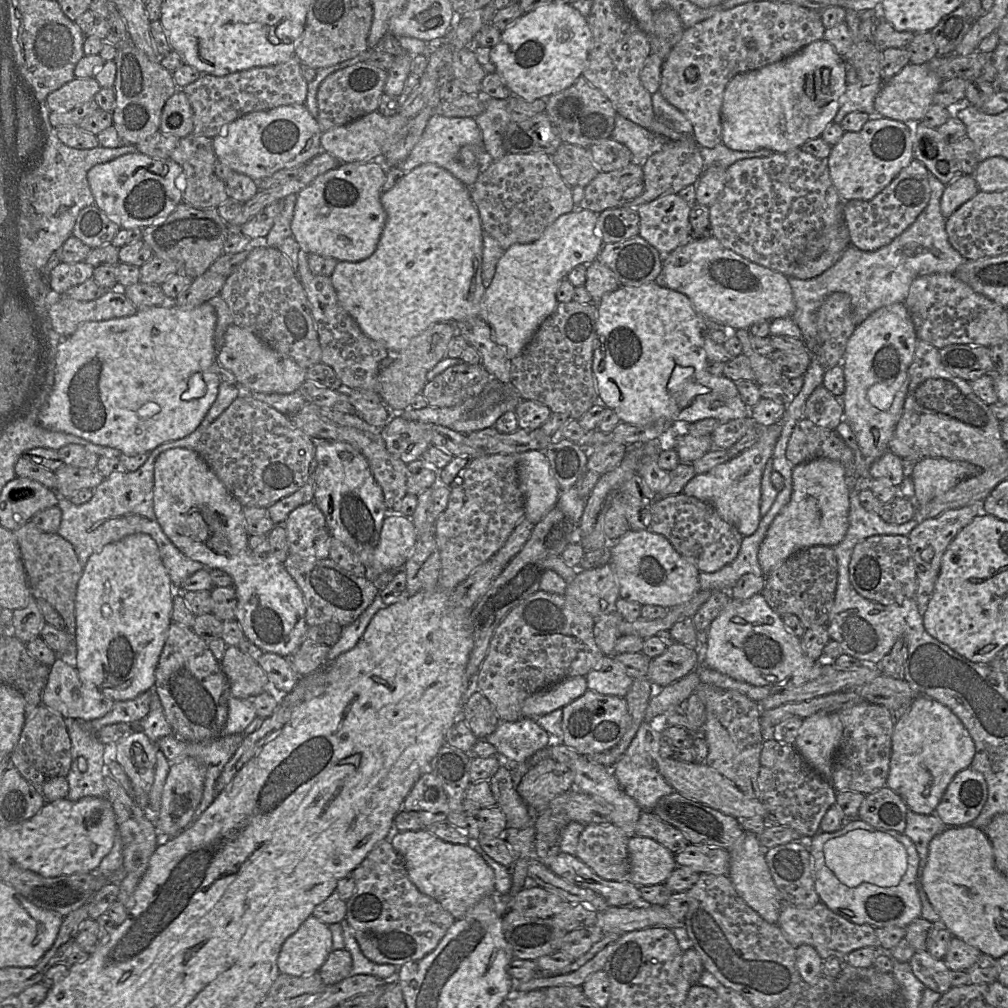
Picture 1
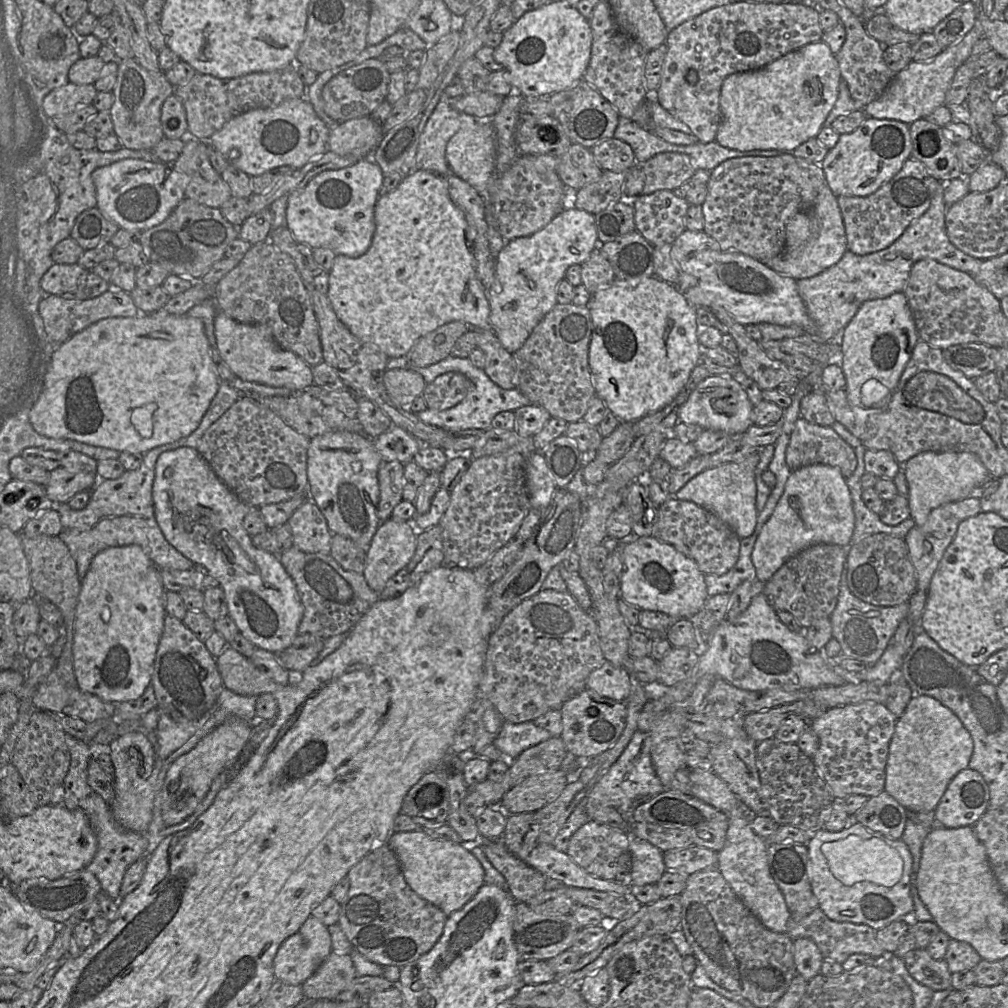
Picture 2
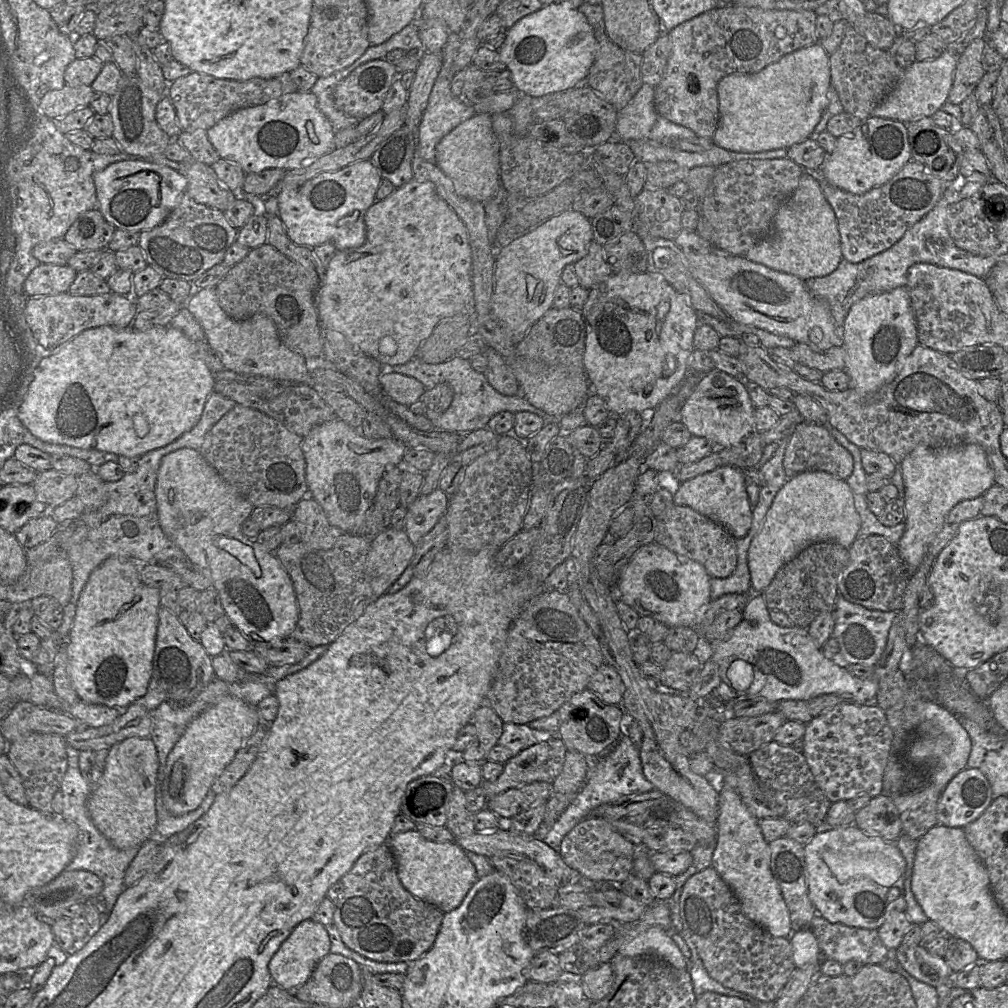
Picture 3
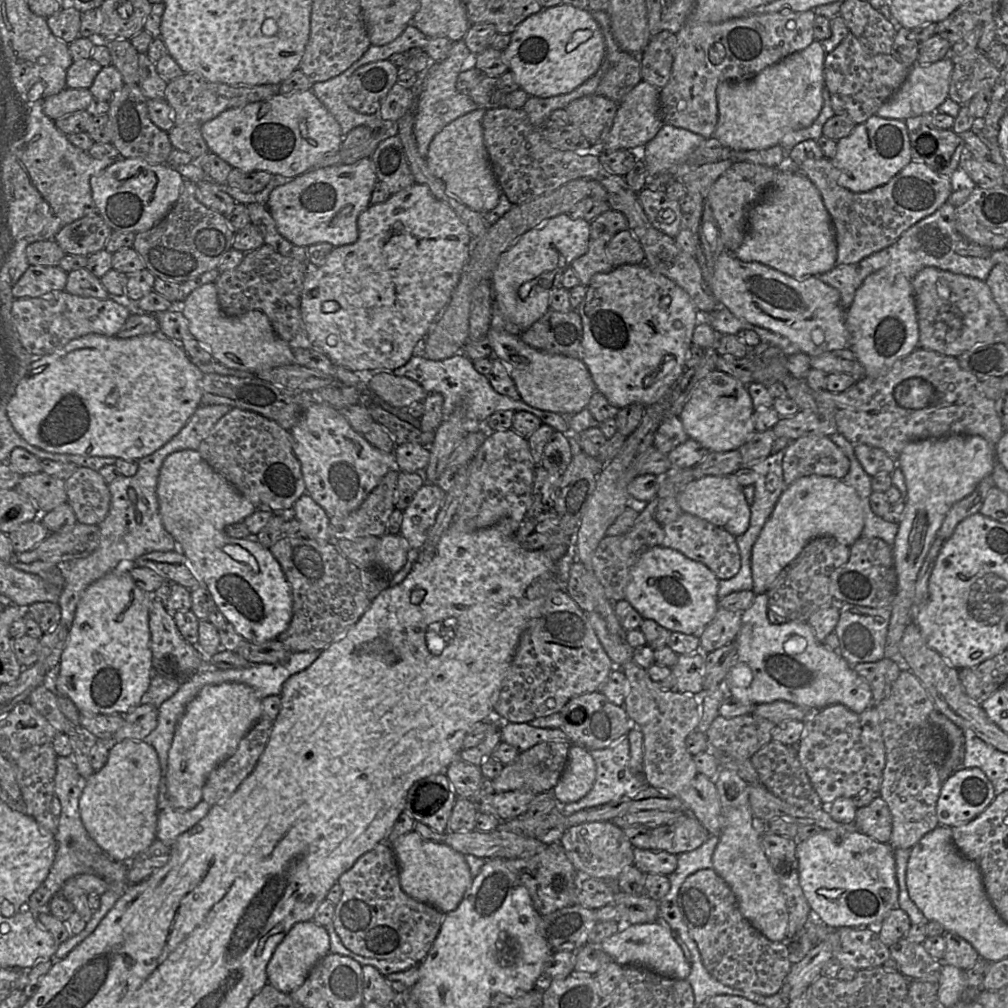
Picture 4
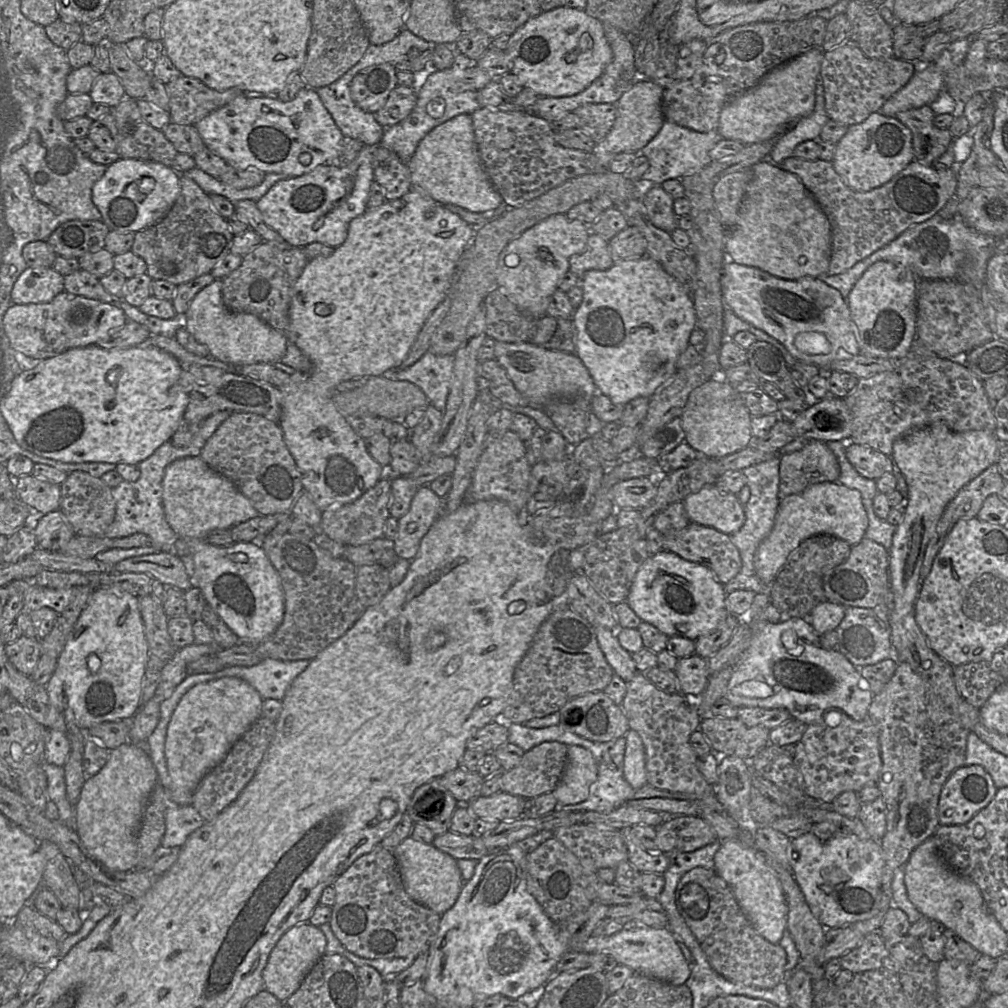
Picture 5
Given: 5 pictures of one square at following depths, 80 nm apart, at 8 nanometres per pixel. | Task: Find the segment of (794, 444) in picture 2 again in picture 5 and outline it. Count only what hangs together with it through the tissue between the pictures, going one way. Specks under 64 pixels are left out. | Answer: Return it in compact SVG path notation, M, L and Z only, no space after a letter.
M809 440L802 449L781 455L779 500L816 483L837 481L839 474L839 463L827 444Z

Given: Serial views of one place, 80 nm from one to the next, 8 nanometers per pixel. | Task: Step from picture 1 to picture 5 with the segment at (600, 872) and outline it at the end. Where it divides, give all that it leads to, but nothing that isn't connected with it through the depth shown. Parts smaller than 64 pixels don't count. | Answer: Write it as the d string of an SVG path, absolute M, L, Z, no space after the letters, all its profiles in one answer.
M574 824L558 827L553 831L553 837L561 842L580 861L586 874L596 874L599 869L615 869L620 862L627 861L627 847L619 830L608 828L598 829L595 824Z

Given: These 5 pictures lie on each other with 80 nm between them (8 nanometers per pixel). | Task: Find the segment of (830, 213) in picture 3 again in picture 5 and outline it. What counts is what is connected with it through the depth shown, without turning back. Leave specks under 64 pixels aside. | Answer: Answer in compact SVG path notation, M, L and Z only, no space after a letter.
M769 159L755 163L751 170L753 177L740 204L737 223L726 231L726 258L788 280L825 275L832 252L831 226L814 196L797 175L784 170Z

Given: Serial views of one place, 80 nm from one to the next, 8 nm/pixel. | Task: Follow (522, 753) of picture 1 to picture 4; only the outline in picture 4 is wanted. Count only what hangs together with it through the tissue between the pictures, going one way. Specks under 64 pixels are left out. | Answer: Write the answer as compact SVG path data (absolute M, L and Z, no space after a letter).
M501 723L501 741L515 747L520 753L545 741L569 742L560 729L537 728L528 723Z

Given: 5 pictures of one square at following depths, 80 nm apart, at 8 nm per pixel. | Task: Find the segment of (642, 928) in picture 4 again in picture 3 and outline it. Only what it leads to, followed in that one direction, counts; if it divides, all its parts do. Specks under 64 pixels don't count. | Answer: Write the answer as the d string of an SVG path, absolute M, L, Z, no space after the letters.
M652 926L629 938L617 953L627 957L655 957L677 969L688 970L689 959L683 956L669 932L662 927Z

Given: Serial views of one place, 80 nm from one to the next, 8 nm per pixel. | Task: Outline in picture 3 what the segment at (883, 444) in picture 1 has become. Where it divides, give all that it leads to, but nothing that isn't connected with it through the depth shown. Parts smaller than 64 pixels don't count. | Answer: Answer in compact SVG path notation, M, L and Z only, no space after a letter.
M906 287L869 295L855 302L841 329L841 346L845 350L845 371L850 378L850 387L858 393L872 393L890 383L898 374L905 359L918 345L916 319Z

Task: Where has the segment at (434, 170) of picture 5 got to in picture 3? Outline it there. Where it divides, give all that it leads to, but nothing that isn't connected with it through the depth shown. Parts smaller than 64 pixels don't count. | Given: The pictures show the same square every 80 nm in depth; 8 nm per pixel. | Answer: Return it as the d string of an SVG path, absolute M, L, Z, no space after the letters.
M476 113L445 135L435 149L435 164L452 180L456 192L481 203L492 198L500 187L499 143L491 116Z

